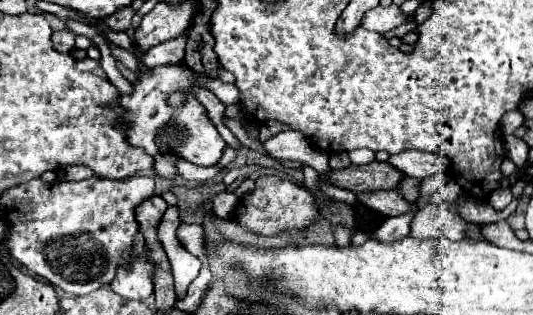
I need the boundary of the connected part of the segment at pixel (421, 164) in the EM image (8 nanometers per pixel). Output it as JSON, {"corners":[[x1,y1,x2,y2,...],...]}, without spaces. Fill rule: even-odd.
{"corners":[[408,150,404,154,394,154,388,160,392,166,396,166,400,172,412,178,428,178,438,172,450,170,450,162,442,158,436,152,418,152,418,150]]}

